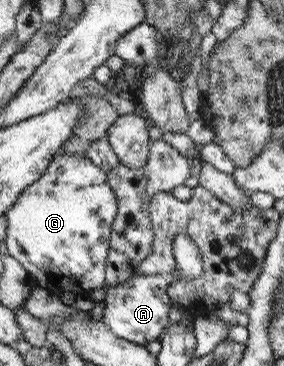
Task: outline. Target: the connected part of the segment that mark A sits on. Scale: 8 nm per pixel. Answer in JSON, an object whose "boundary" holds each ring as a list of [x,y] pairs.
{"boundary":[[[172,274],[133,275],[130,280],[106,289],[104,323],[112,327],[112,332],[130,342],[147,346],[153,340],[159,340],[168,326],[169,314],[174,305],[167,293],[167,286],[173,281]]]}

